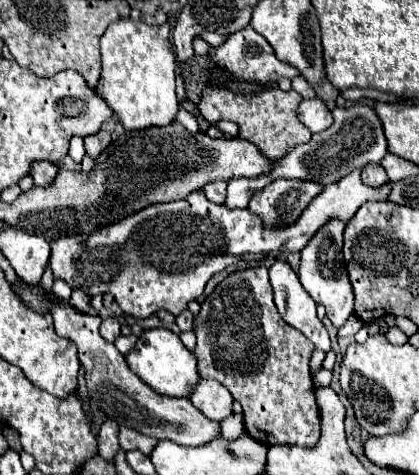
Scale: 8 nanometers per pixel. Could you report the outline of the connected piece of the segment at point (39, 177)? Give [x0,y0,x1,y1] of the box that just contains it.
[31,162,57,186]

